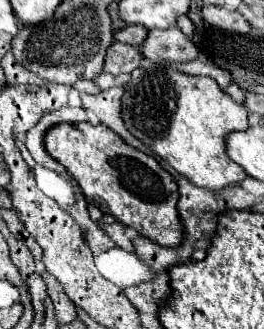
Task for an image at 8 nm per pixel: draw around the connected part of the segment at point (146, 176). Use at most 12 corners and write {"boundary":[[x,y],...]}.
{"boundary":[[105,125],[47,131],[87,201],[179,247],[175,179]]}

